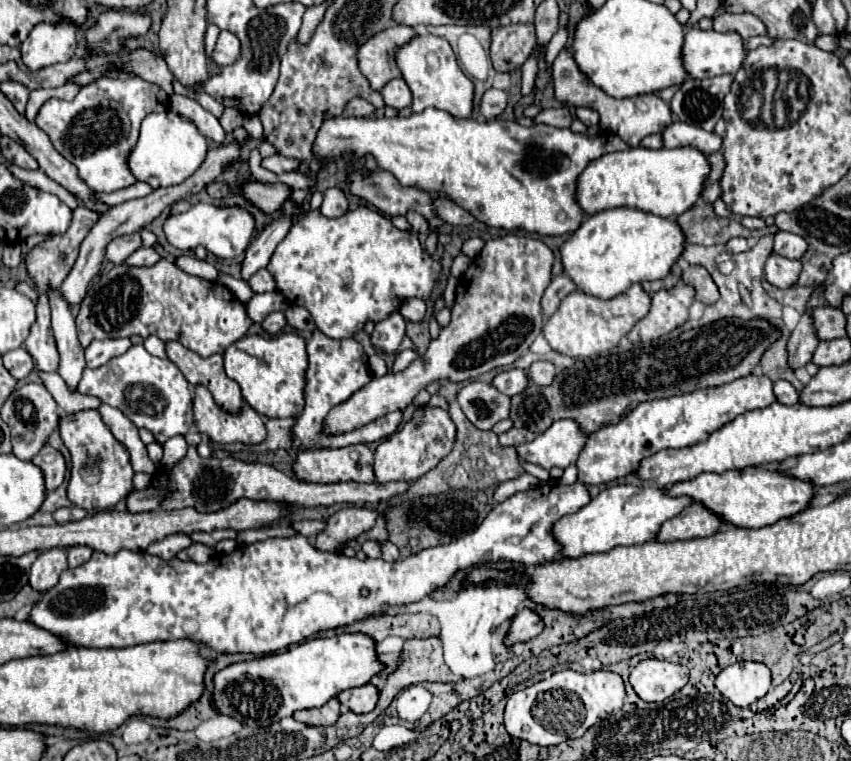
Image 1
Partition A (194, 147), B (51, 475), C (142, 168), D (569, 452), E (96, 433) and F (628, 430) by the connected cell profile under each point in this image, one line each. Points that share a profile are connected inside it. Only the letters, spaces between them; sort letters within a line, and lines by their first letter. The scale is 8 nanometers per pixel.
A C
B
D
E
F

